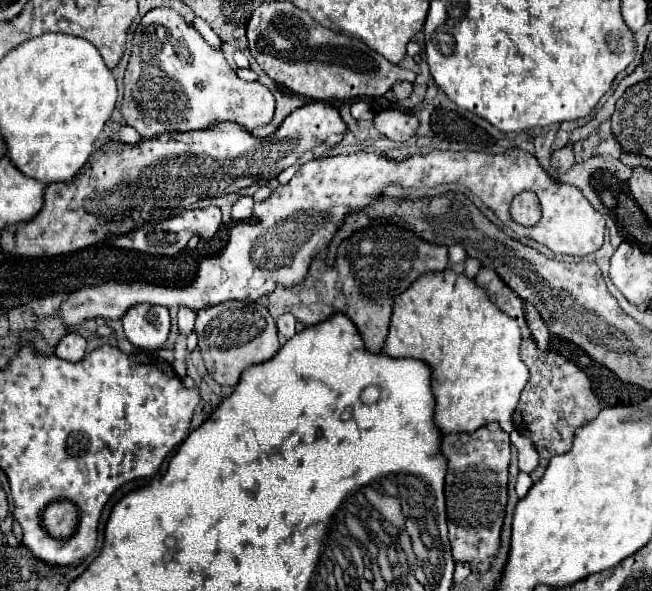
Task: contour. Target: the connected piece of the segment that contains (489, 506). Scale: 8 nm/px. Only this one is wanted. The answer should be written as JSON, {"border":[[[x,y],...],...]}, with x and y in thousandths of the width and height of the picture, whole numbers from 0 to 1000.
{"border":[[[761,717],[739,721],[730,734],[687,734],[675,761],[687,782],[684,795],[684,870],[687,910],[699,951],[721,954],[724,968],[742,971],[767,927],[767,900],[779,846],[782,741]]]}

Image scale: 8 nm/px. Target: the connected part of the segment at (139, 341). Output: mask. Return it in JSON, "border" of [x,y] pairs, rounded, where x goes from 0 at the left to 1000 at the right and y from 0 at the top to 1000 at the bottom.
{"border":[[[209,514],[187,535],[187,555],[202,582],[227,596],[242,596],[261,565],[258,521]]]}

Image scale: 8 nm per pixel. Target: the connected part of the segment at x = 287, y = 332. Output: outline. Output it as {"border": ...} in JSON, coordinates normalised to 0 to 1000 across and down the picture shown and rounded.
{"border":[[[433,531],[423,545],[426,545],[426,565],[429,565],[436,575],[445,575],[445,572],[454,565],[454,558],[451,558],[454,538],[448,538],[448,531]]]}

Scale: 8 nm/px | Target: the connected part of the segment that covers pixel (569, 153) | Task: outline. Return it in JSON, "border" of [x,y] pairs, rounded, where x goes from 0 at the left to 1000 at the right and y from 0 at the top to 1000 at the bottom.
{"border":[[[874,247],[853,254],[853,257],[847,261],[847,281],[856,284],[859,291],[874,288],[874,284],[880,281],[880,254],[877,254]]]}

